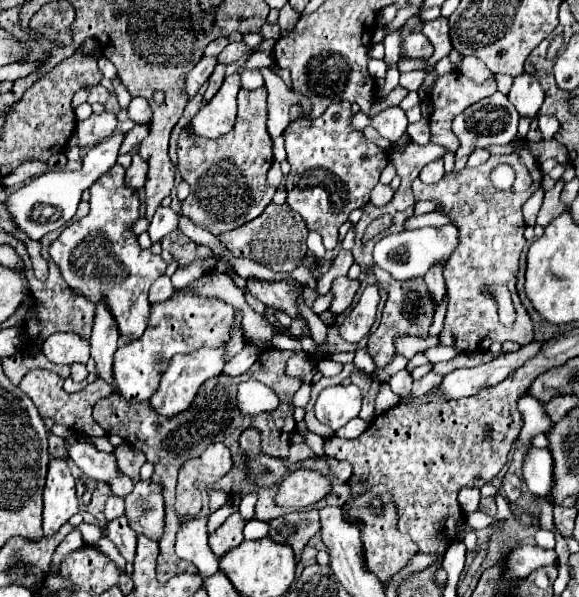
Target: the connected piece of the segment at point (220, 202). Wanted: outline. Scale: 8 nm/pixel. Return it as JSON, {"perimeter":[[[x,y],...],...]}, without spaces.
{"perimeter":[[[260,86],[256,90],[246,90],[240,88],[238,92],[238,114],[236,114],[236,124],[232,132],[226,136],[220,136],[216,140],[198,140],[188,134],[188,128],[182,130],[180,140],[178,140],[178,170],[182,178],[190,186],[190,196],[182,202],[182,214],[188,216],[194,224],[210,230],[214,236],[222,232],[230,232],[256,216],[264,212],[264,208],[272,202],[272,196],[276,188],[272,188],[266,180],[266,174],[272,166],[272,138],[266,130],[266,118],[268,118],[268,108],[266,108],[266,88]]]}

